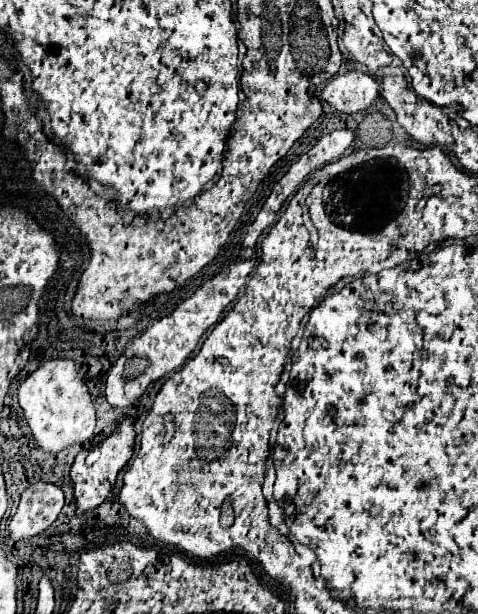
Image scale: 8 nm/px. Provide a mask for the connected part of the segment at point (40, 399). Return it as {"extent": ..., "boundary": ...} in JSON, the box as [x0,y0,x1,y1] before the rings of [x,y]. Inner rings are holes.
{"extent":[17,360,96,452],"boundary":[[[71,360],[45,362],[21,382],[17,398],[35,442],[45,452],[61,452],[67,446],[81,444],[93,435],[96,424],[95,408],[89,398],[89,390],[85,386],[83,376]],[[53,414],[61,414],[57,416],[57,430]]]}

